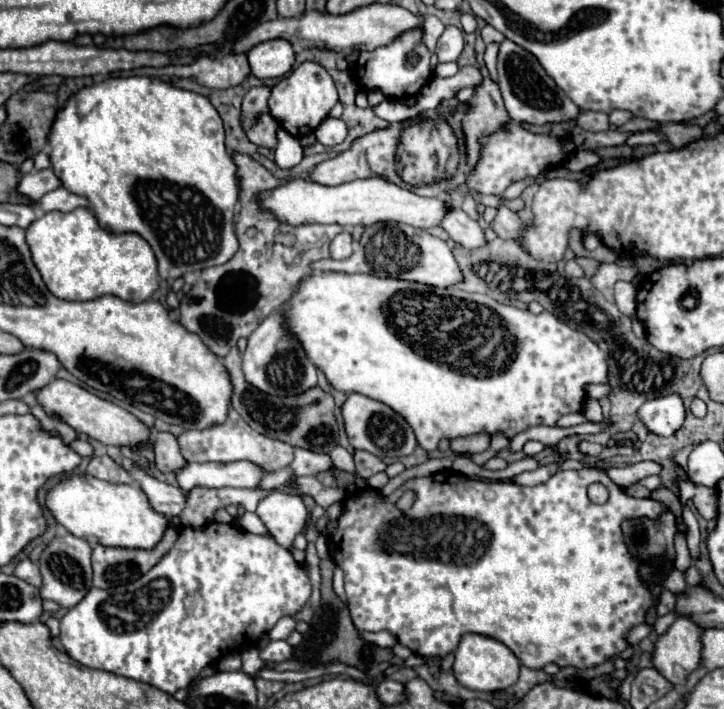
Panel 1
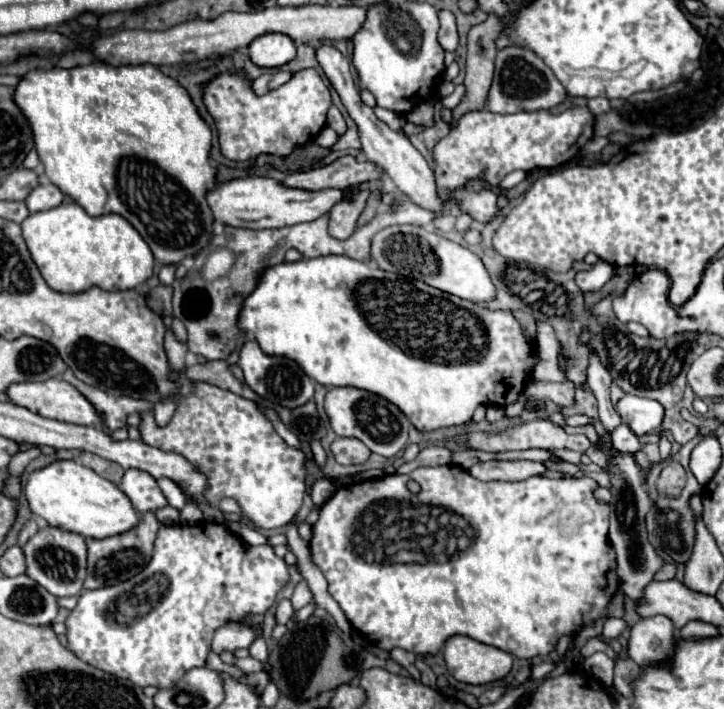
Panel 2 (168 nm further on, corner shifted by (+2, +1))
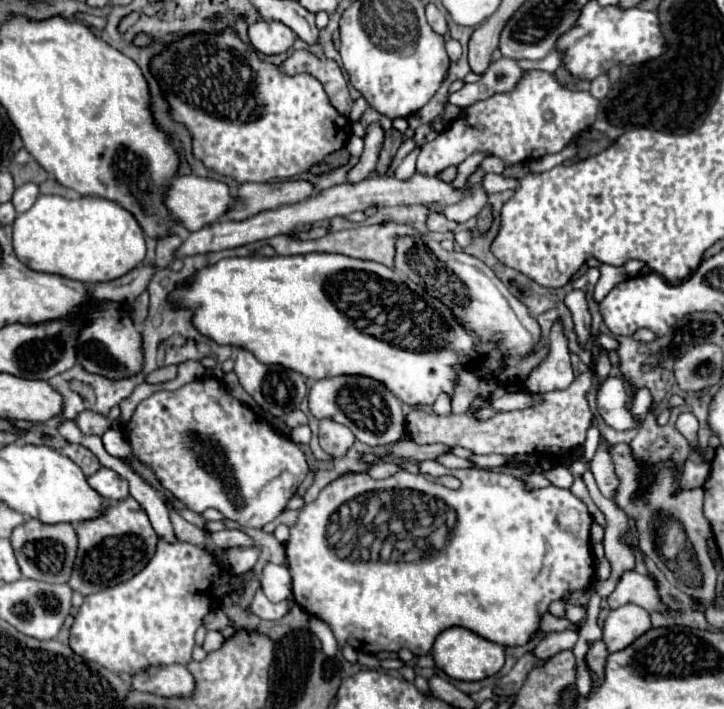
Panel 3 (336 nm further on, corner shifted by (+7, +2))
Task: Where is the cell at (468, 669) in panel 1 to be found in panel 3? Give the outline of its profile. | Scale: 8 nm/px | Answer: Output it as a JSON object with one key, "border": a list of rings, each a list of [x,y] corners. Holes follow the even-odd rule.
{"border":[[[449,628],[441,632],[433,644],[435,666],[441,668],[453,680],[483,680],[487,676],[495,676],[505,664],[505,648],[489,642],[471,630],[465,628]]]}

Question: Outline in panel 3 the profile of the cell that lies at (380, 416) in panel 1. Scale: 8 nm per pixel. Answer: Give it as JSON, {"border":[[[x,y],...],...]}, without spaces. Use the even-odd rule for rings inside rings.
{"border":[[[335,376],[317,380],[309,390],[309,410],[317,420],[333,420],[347,426],[367,446],[391,446],[405,430],[403,404],[381,384],[365,376]]]}

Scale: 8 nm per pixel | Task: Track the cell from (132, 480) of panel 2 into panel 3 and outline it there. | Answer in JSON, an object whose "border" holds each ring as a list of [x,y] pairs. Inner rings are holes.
{"border":[[[101,468],[97,474],[89,476],[87,482],[105,498],[105,500],[127,500],[129,498],[129,482],[125,478],[121,478],[119,474],[115,474],[113,470]]]}

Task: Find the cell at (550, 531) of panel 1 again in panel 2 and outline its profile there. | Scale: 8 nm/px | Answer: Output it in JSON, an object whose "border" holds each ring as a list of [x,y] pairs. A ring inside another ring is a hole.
{"border":[[[458,465],[418,467],[408,475],[384,475],[374,481],[358,481],[340,487],[320,509],[318,521],[312,525],[310,557],[318,565],[328,581],[328,593],[336,599],[350,625],[370,643],[384,651],[402,647],[416,655],[434,655],[442,649],[448,637],[468,635],[480,643],[498,647],[518,659],[532,659],[536,655],[550,653],[562,635],[576,635],[582,627],[596,621],[608,607],[610,599],[618,591],[616,553],[608,541],[608,505],[600,505],[594,499],[596,481],[590,477],[528,477],[524,481],[480,481],[468,475]],[[414,479],[420,485],[418,493],[410,493],[408,481]]]}

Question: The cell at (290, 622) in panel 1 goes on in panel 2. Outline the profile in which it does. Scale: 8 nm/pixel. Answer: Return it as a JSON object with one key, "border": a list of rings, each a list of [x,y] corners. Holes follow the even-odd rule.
{"border":[[[290,599],[278,601],[278,607],[276,607],[276,621],[278,623],[288,623],[288,619],[292,617],[292,613],[294,613],[294,609],[292,609]]]}

